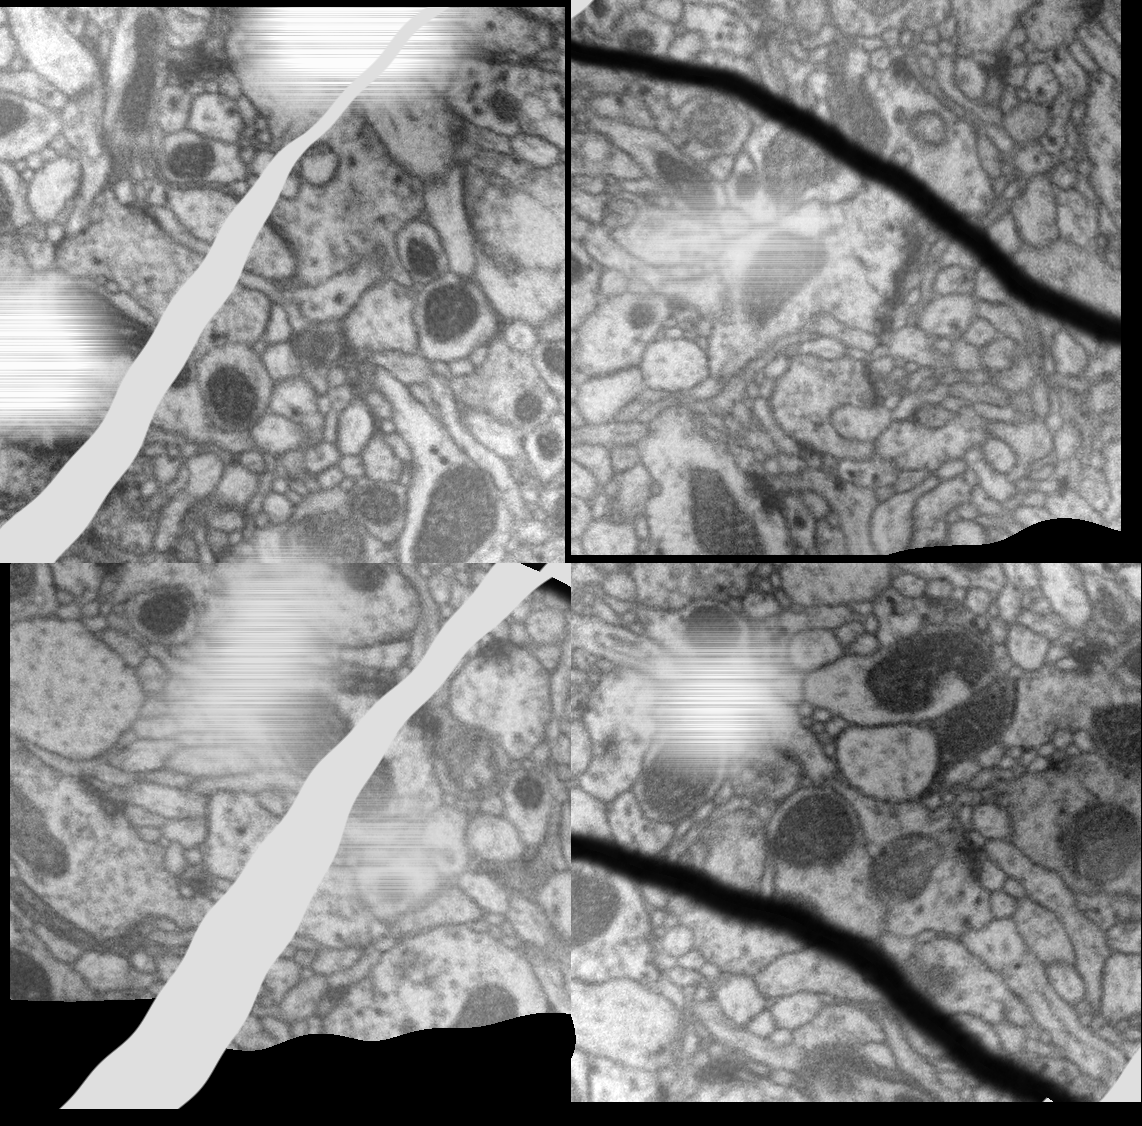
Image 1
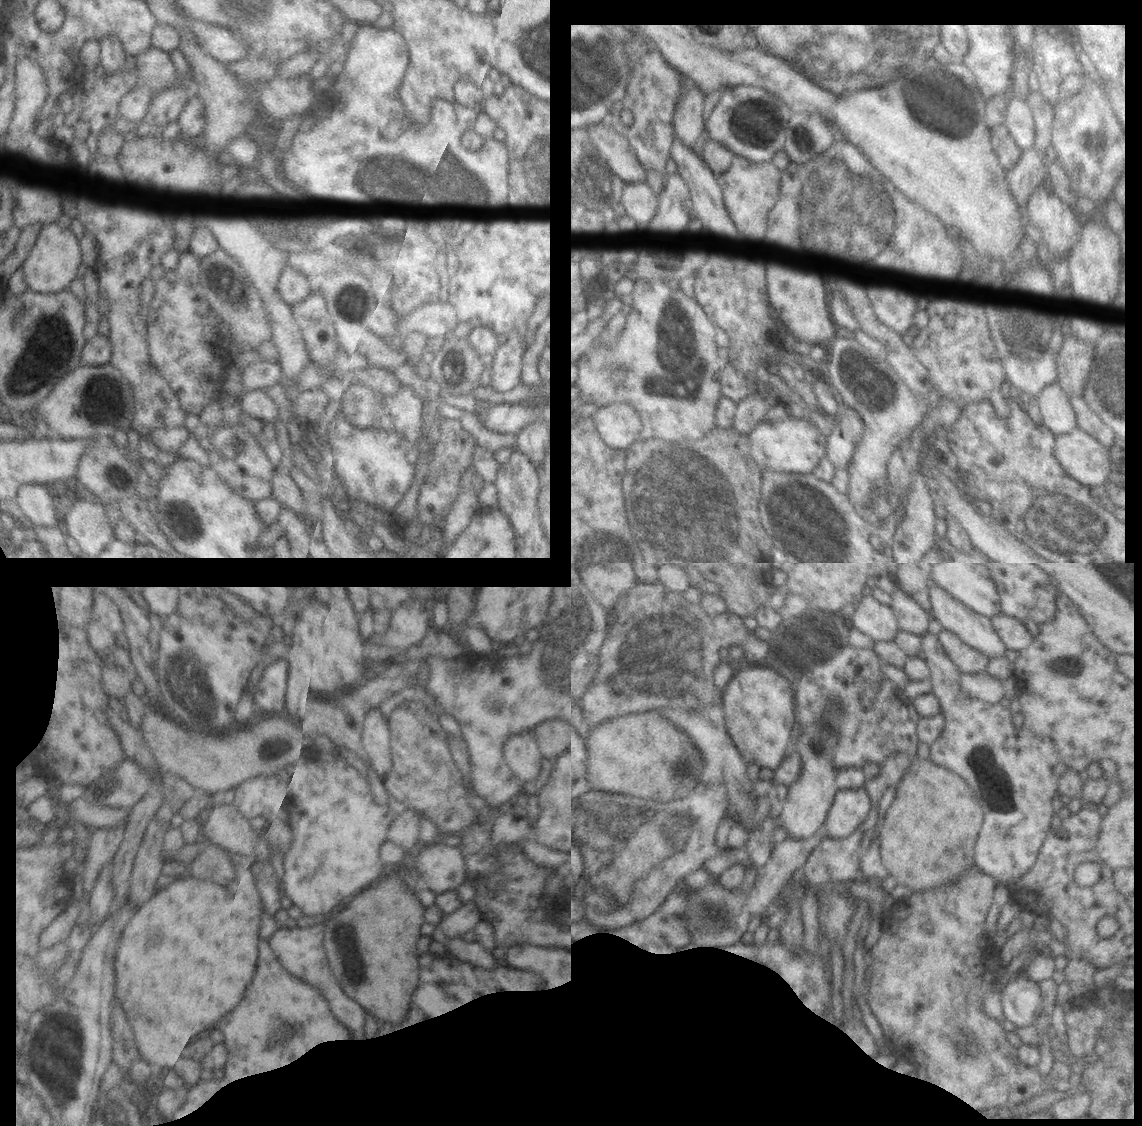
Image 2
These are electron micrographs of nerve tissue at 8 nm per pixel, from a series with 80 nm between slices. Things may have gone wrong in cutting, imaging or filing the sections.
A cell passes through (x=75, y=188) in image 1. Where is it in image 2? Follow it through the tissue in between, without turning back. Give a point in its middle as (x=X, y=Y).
(x=794, y=447)

